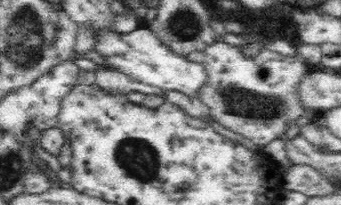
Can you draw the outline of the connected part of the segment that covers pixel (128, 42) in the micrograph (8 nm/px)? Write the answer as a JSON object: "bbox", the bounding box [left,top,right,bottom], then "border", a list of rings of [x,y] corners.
{"bbox":[95,25,208,100],"border":[[[146,25],[125,35],[116,34],[114,31],[103,32],[95,50],[108,60],[107,66],[128,74],[137,82],[158,86],[167,91],[181,92],[189,98],[201,100],[201,92],[205,90],[208,79],[205,63],[191,62],[187,60],[187,56],[169,49]]]}

